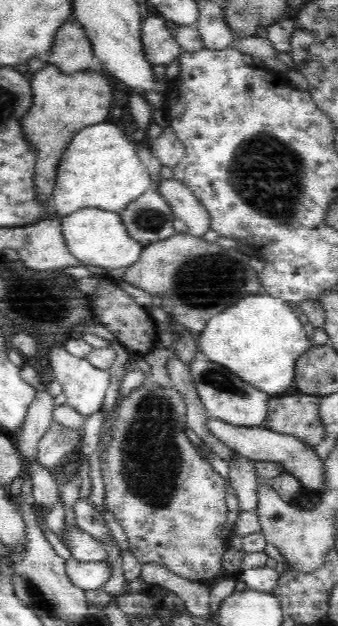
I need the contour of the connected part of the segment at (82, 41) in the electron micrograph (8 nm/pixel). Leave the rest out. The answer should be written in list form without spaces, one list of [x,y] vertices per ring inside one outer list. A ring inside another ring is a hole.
[[[74,20],[64,22],[56,29],[53,44],[44,60],[65,75],[70,75],[88,69],[94,56],[91,41],[83,27]]]

